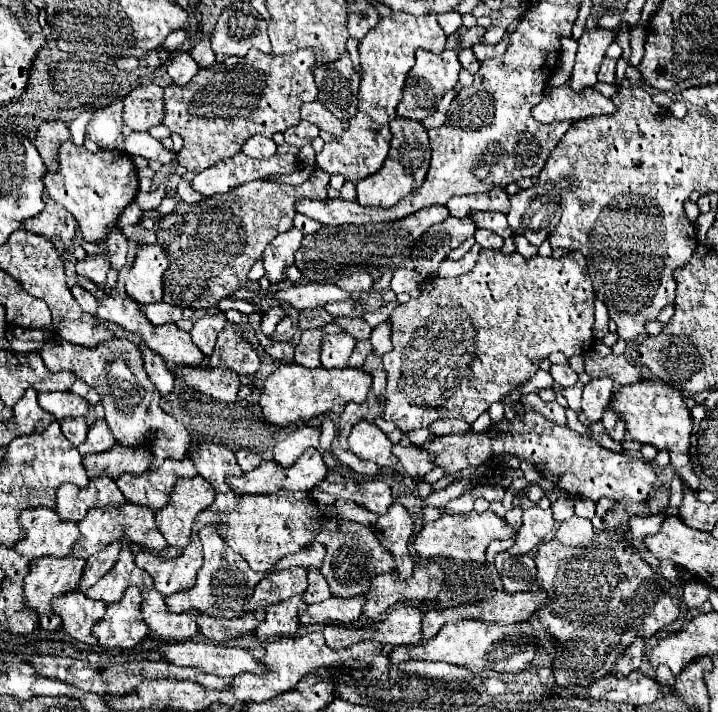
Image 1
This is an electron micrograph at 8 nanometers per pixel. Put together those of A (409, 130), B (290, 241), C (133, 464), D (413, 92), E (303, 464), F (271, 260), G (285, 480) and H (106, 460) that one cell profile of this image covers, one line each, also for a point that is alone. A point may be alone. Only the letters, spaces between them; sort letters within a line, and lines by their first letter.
A
B F
C H
D
E G

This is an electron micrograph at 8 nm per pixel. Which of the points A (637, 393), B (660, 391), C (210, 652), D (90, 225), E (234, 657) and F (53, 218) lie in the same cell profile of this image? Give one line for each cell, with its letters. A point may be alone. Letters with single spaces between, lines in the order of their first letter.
A B
C E
D
F

